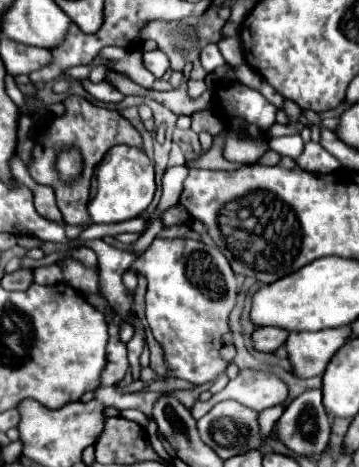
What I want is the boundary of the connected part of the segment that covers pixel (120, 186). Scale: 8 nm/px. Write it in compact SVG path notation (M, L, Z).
M113 146L109 154L101 160L92 178L90 190L95 190L89 200L89 214L97 224L115 224L131 220L147 210L155 196L155 172L147 154L131 146Z

